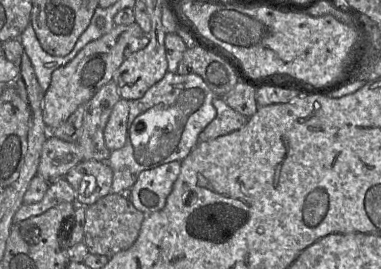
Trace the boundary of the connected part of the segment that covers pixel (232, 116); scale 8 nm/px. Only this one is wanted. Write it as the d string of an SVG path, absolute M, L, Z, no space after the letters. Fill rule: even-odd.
M215 95L212 101L216 117L198 136L198 142L207 142L242 128L249 118L229 107L223 98Z

